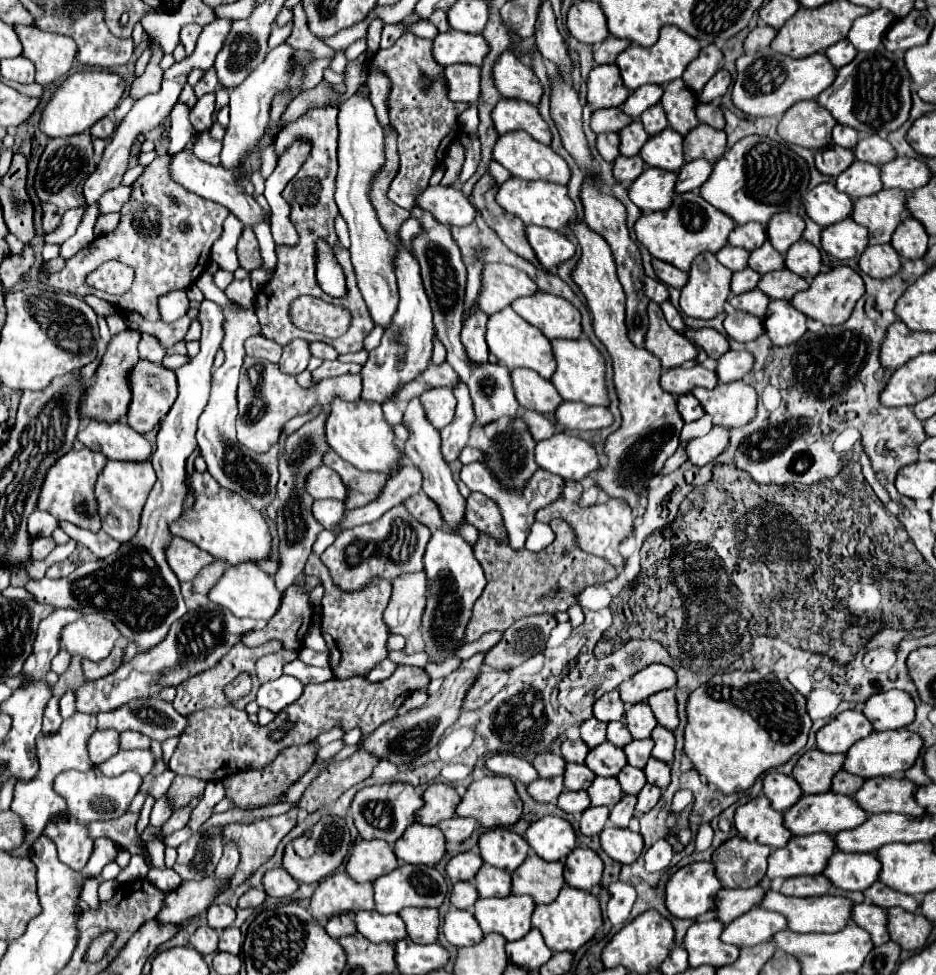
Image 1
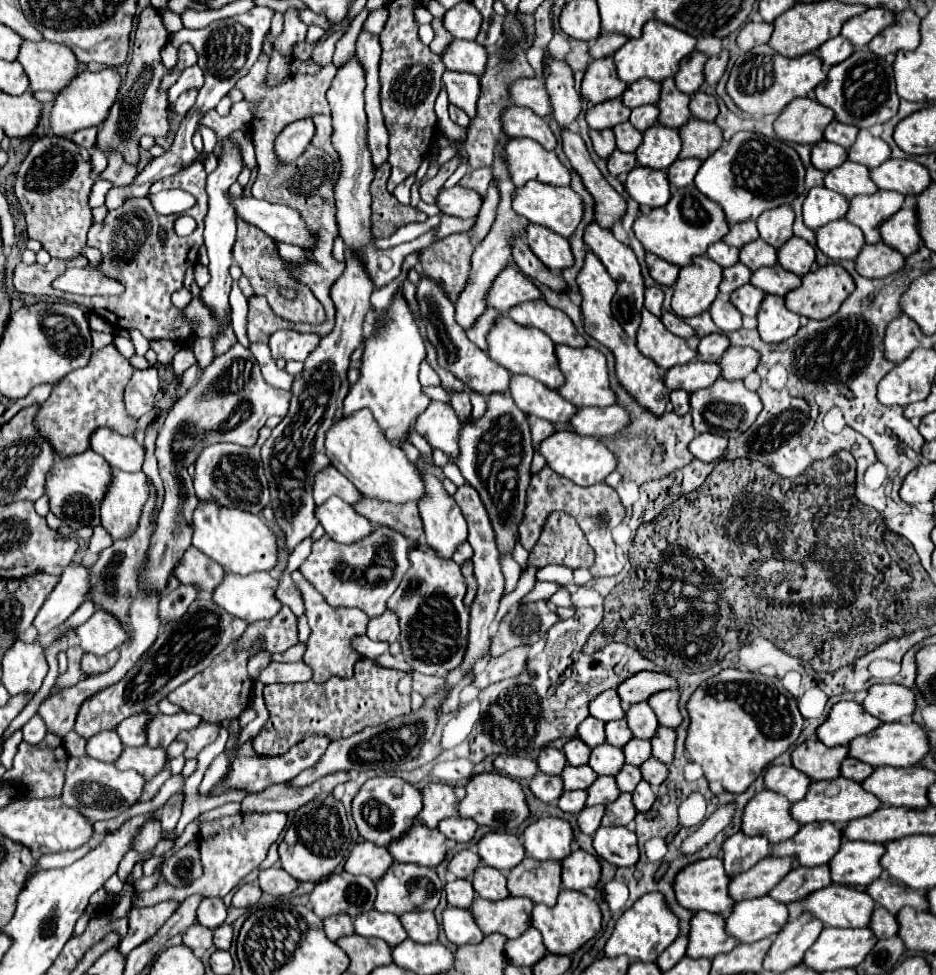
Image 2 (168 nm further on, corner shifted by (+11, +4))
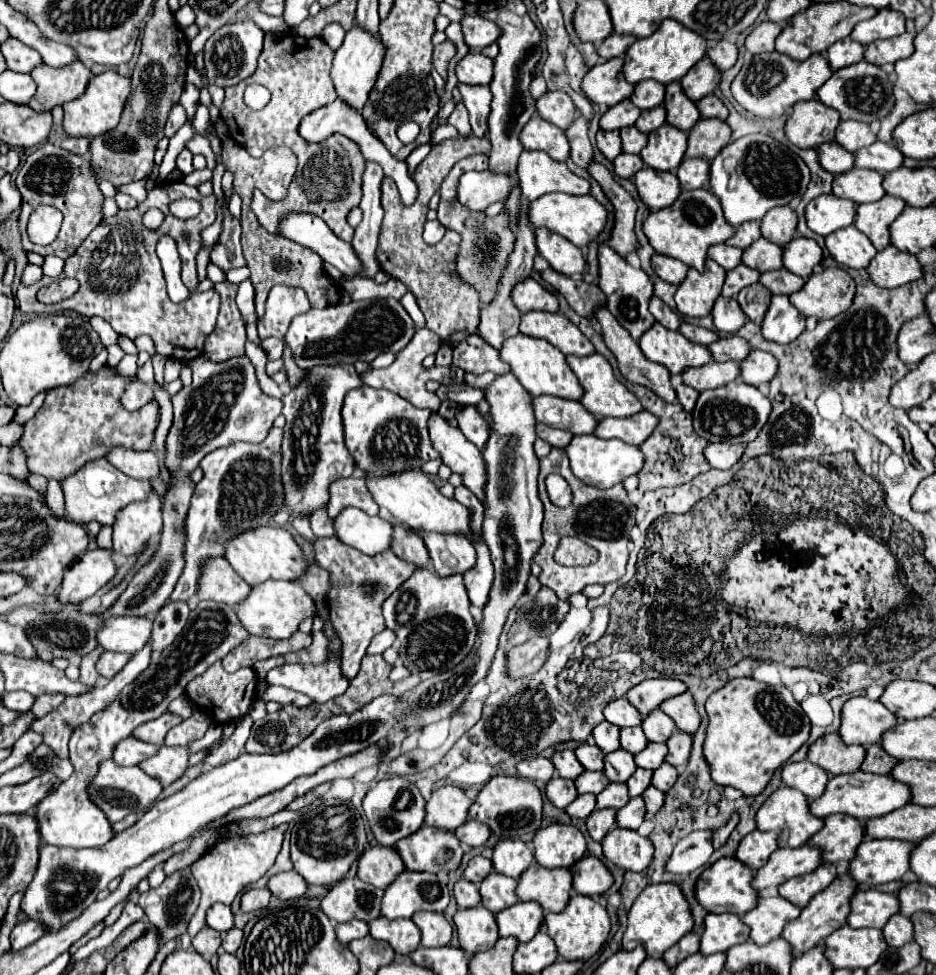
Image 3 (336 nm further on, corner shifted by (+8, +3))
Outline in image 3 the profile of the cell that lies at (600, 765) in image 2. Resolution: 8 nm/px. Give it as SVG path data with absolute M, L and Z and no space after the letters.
M617 749L613 753L607 753L603 763L605 763L603 773L607 775L607 779L609 781L619 781L619 783L627 781L637 769L637 765L633 761L633 755L627 753L625 749Z

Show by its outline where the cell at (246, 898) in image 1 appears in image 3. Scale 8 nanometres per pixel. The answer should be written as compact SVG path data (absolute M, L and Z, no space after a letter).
M249 889L241 897L241 911L257 911L269 905L271 891L269 889Z

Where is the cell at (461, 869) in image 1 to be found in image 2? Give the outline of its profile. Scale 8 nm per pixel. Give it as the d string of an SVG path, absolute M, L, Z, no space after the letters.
M462 850L460 854L456 854L450 864L448 870L456 876L456 878L466 878L470 880L474 876L474 870L480 866L480 856L472 850Z

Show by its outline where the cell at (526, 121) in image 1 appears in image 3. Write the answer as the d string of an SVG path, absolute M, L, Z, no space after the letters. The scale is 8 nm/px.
M531 117L527 125L523 127L519 141L523 143L525 149L539 149L549 153L555 161L565 161L569 157L569 143L565 133L555 127L553 123L541 119L541 117Z

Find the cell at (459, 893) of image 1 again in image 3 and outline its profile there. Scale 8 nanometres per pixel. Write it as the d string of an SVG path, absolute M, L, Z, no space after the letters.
M459 879L455 883L455 899L457 899L457 905L459 909L467 909L467 907L475 907L479 901L481 901L481 895L479 895L479 887L467 879Z

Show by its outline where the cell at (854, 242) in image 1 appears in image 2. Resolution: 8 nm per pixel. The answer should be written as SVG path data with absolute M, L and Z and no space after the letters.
M846 218L818 228L816 238L818 248L832 260L854 260L864 246L862 230L850 224Z

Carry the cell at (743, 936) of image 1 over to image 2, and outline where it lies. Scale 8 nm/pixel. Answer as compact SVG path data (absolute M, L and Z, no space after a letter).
M772 896L742 900L726 918L726 932L740 942L758 942L760 938L778 934L788 922L786 914L786 904Z

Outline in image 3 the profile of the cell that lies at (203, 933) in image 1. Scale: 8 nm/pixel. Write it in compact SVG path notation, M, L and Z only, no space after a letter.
M203 927L197 933L197 937L193 939L193 949L197 953L201 953L205 959L209 959L211 955L215 955L217 949L219 949L219 945L221 945L221 933L217 933L211 927Z

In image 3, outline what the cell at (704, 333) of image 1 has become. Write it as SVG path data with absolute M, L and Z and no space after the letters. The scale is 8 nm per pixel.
M725 335L713 341L709 345L709 351L713 355L713 361L741 363L743 357L747 357L747 353L751 351L751 345L747 345L747 341L743 341L739 335Z

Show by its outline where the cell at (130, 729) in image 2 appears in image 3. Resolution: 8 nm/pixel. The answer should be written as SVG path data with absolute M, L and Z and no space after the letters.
M163 713L161 717L153 719L153 721L147 721L145 725L139 725L135 731L133 731L133 737L139 739L139 741L145 741L145 743L153 743L153 745L163 745L163 739L167 735L167 731L175 725L179 725L181 717L173 715L173 713Z

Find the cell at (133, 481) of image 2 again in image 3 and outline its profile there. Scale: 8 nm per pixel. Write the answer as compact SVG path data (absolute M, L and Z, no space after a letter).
M151 489L147 499L129 503L117 513L113 523L113 549L127 557L137 553L151 535L161 531L161 525L161 497Z

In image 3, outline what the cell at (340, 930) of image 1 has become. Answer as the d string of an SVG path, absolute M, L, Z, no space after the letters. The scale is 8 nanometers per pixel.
M351 919L351 921L339 923L339 925L335 927L335 931L337 931L339 943L343 943L343 945L347 945L347 943L353 941L353 939L361 939L361 937L365 937L365 935L369 933L367 923L365 923L365 921L359 921L359 919Z

